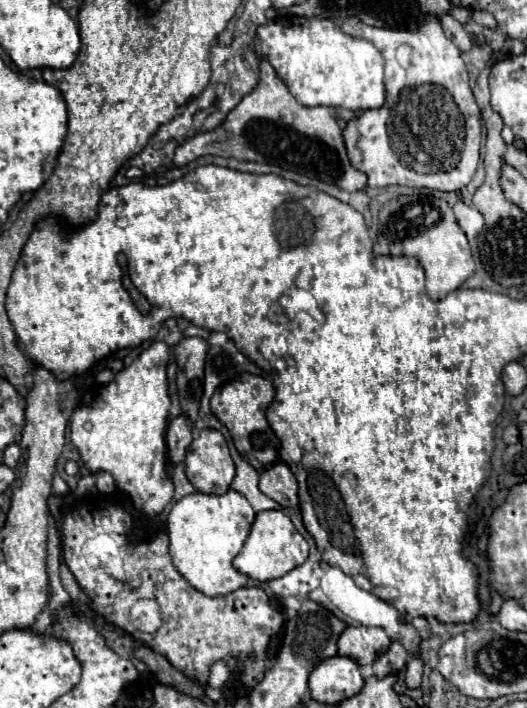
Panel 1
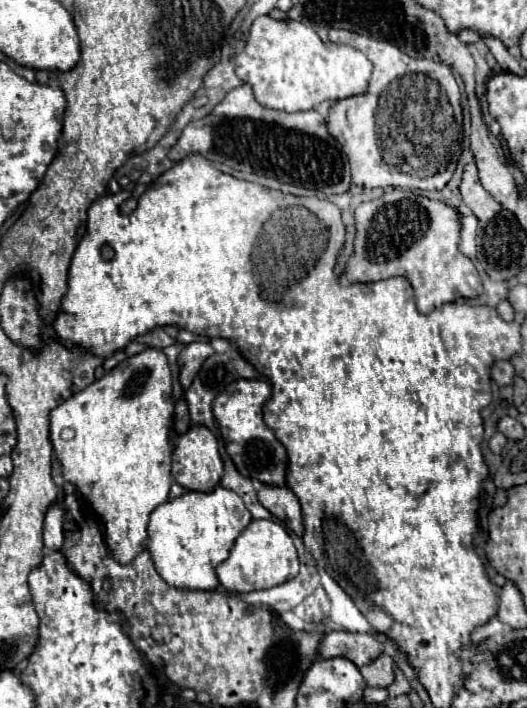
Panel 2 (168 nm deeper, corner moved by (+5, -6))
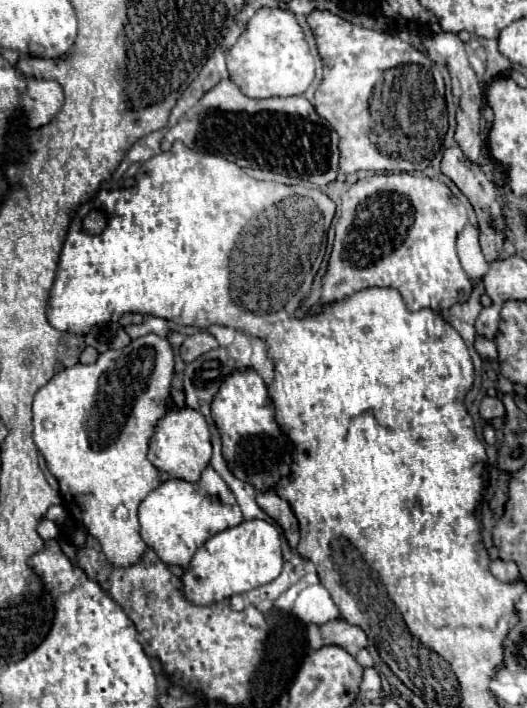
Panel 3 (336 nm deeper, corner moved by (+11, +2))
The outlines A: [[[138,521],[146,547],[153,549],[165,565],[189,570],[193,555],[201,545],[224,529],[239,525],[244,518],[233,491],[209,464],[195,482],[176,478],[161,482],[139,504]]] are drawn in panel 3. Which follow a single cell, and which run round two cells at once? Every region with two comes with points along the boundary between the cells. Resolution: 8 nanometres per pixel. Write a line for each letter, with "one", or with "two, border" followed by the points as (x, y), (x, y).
A: one

